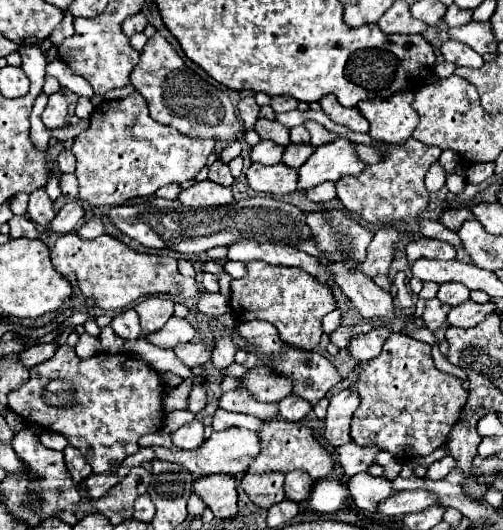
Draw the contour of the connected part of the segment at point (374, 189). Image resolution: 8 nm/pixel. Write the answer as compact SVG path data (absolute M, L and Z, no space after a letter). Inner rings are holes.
M409 138L403 146L389 146L387 150L375 148L381 154L381 162L365 166L361 174L345 176L335 182L337 198L343 206L359 214L369 224L417 224L421 212L429 206L431 194L425 188L425 174L433 162L437 162L441 150L437 146L425 146L423 142Z

